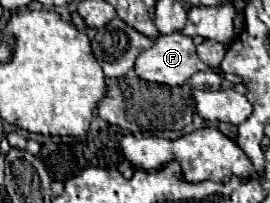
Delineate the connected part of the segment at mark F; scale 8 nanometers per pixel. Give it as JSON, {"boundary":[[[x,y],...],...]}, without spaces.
{"boundary":[[[180,32],[160,36],[150,50],[144,50],[134,66],[142,80],[166,86],[182,86],[192,74],[208,70],[196,56],[196,46],[190,36]]]}

